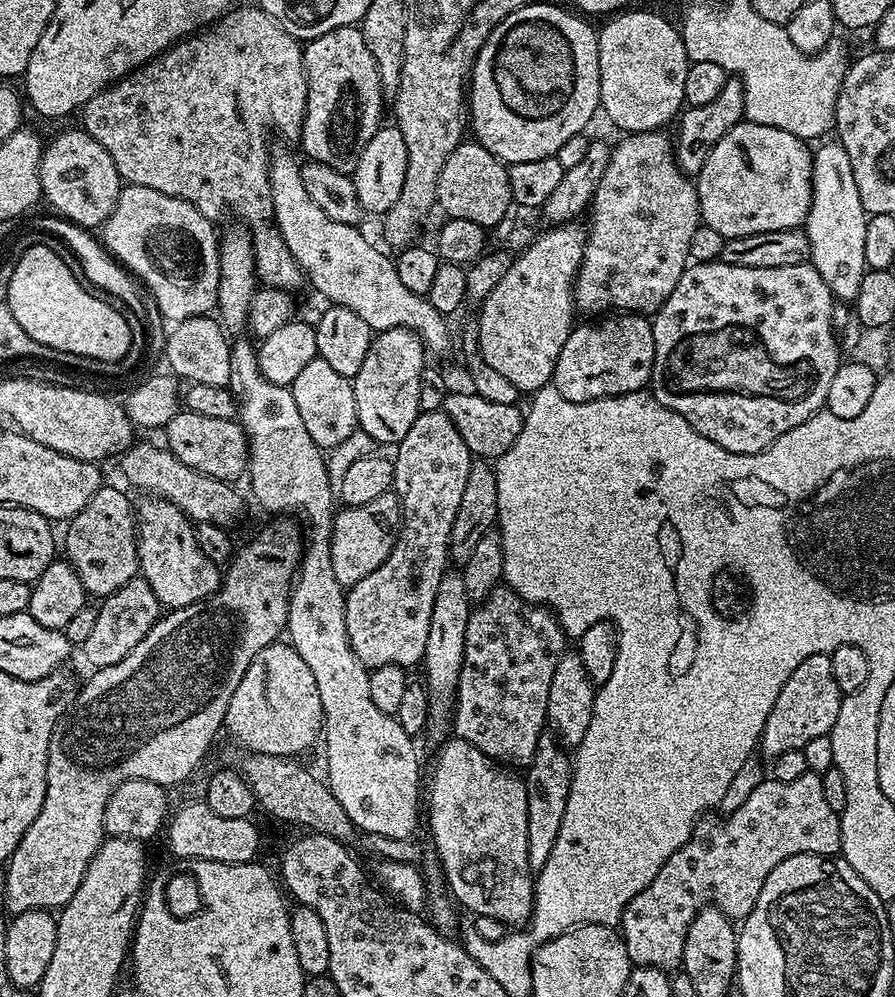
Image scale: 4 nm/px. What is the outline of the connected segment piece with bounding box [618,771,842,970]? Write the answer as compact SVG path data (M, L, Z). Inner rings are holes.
M815 772L802 774L795 782L778 782L765 778L761 784L734 810L734 814L724 816L721 824L701 823L692 837L684 843L654 874L654 882L646 886L624 907L624 916L618 928L624 938L624 945L633 965L645 968L662 968L676 970L684 959L684 943L688 927L696 913L703 908L715 906L721 908L728 919L733 922L743 921L758 902L758 894L762 894L762 886L766 886L766 878L770 878L770 870L786 858L797 856L803 852L812 852L815 856L841 855L842 830L840 829L840 813L830 810L826 803L826 794L822 791L820 776Z

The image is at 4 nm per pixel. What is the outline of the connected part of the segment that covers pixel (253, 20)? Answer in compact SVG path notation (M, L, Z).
M252 6L252 8L236 8L224 13L219 20L214 24L209 24L207 28L200 29L199 32L193 32L192 35L184 37L179 40L177 44L172 45L171 48L155 56L153 60L149 60L147 64L143 64L140 68L135 68L128 76L122 77L117 80L115 84L109 84L108 87L103 88L98 94L94 94L94 98L90 98L84 103L82 115L84 115L84 124L82 124L83 131L90 134L90 138L94 138L94 142L98 142L98 146L102 146L102 150L106 150L106 154L110 154L110 162L114 162L114 166L118 170L121 181L124 184L137 184L138 186L150 186L150 190L158 190L161 194L170 194L174 198L182 198L186 202L190 202L190 206L194 206L197 210L204 215L207 220L219 222L227 212L233 212L236 218L239 218L250 229L252 234L252 245L254 246L254 254L256 255L256 275L261 285L270 288L282 288L285 292L292 294L295 293L295 288L305 287L306 277L301 270L298 262L294 258L294 254L290 252L286 246L286 242L282 238L279 229L276 228L276 221L272 216L272 190L270 188L270 174L268 173L268 166L270 163L270 151L268 152L268 135L272 132L272 127L276 127L286 139L292 142L299 141L300 131L304 125L304 115L306 114L306 98L308 97L308 83L306 82L306 70L304 69L304 50L301 41L296 40L290 34L286 34L286 30L282 30L282 26L278 26L278 22L274 22L274 18L270 18L270 14L266 14L266 10L262 10L259 6Z

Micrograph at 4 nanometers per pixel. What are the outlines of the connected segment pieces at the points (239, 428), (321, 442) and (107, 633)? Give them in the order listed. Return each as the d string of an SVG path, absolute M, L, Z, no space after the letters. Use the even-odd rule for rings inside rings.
M181 410L174 418L170 418L166 435L168 451L173 452L182 462L186 462L186 466L210 478L229 482L235 481L235 476L245 475L248 466L248 438L244 434L244 427L236 420L206 418L206 414Z
M319 358L311 360L298 373L291 384L294 403L298 406L298 415L306 426L306 434L314 438L316 445L322 450L338 446L345 438L350 438L358 427L358 406L354 402L354 390L349 377L338 374L338 370L330 367L330 362Z
M141 575L135 576L126 586L122 586L114 594L103 597L96 608L94 626L82 645L82 652L86 659L92 663L93 669L114 666L114 662L122 662L146 634L155 626L156 621L161 619L162 605L150 590L150 582L146 582Z

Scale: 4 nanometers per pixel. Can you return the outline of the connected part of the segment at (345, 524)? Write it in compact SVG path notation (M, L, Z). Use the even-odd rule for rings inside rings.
M395 491L382 494L382 498L374 498L374 502L366 502L366 506L344 506L335 513L332 522L332 561L334 578L341 586L352 588L362 582L366 574L374 574L374 570L386 562L392 547L396 545L401 523L400 499Z

